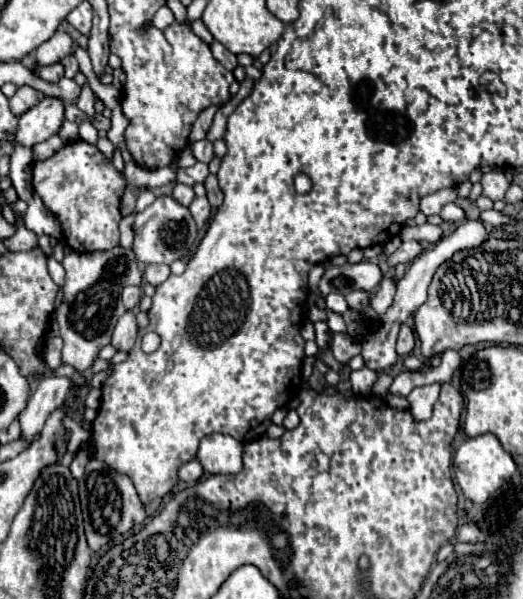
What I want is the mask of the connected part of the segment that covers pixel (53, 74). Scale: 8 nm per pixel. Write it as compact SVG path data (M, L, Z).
M51 64L51 66L43 66L43 68L37 68L39 76L51 84L57 84L61 78L63 78L63 66L61 64Z

